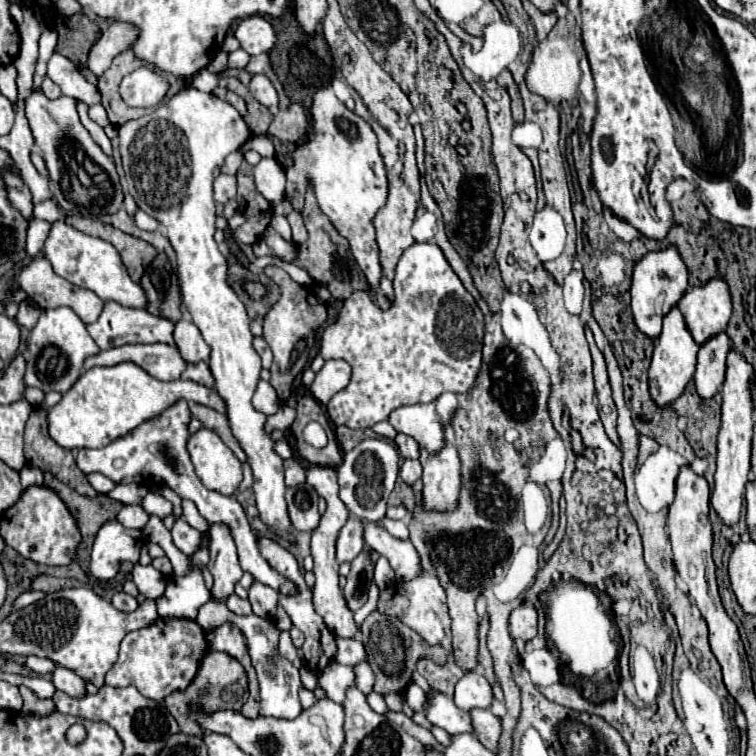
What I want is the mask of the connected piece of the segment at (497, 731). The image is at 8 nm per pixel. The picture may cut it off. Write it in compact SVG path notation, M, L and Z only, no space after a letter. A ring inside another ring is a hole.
M472 710L470 712L474 722L474 736L490 750L498 752L498 740L502 734L502 722L490 710Z

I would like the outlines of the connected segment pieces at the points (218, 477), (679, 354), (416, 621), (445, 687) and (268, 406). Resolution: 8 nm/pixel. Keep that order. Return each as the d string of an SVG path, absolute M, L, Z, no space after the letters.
M200 428L188 438L188 454L198 478L208 490L234 494L242 482L242 462L232 450L208 428Z
M674 306L664 316L664 328L662 328L662 334L658 336L658 346L654 346L652 364L650 364L650 394L658 406L672 404L682 394L684 386L694 374L696 352L698 352L698 344L694 342L680 308Z
M422 574L422 576L414 578L414 582L402 582L402 584L392 584L388 588L384 588L380 592L378 610L402 620L406 626L416 630L428 644L452 646L452 630L450 630L450 616L448 616L448 606L446 606L446 592L434 574Z
M450 652L448 662L444 666L438 666L432 660L420 660L418 662L418 672L428 680L428 684L434 690L438 690L446 696L454 696L454 686L464 676L464 670L454 662L452 652Z
M260 380L258 382L258 388L256 388L256 394L252 398L252 404L256 410L262 410L266 416L274 414L278 408L280 408L280 400L276 396L276 390L270 382L264 382Z

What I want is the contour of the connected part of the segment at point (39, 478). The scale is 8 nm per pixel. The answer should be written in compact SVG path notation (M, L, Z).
M26 466L20 472L20 480L22 480L24 488L30 488L30 486L36 486L36 484L44 484L44 474L42 474L42 470L38 470L34 466Z

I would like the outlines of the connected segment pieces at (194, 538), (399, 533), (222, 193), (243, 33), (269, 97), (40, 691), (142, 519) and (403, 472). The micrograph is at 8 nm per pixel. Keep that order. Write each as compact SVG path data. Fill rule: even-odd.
M176 518L174 522L174 528L172 528L172 538L174 538L174 544L178 550L182 550L186 556L190 556L198 544L200 544L200 532L194 530L192 526L188 526L184 520Z
M382 518L376 522L378 526L382 526L384 530L388 530L394 538L400 538L400 540L406 540L408 538L408 526L402 522L402 520L390 520L390 518Z
M220 174L214 178L214 200L226 204L228 200L236 198L236 178L228 174Z
M250 16L250 18L244 18L234 36L240 40L242 48L248 52L248 54L262 54L262 52L268 52L274 42L276 42L276 32L272 28L272 24L262 18L262 16Z
M254 74L248 88L250 88L250 92L254 94L254 98L260 104L268 106L270 110L278 110L278 94L276 94L276 88L272 86L272 82L264 74Z
M38 676L38 678L26 678L24 684L30 690L34 690L40 698L52 698L54 692L56 692L56 688L54 688L54 684L52 684L50 678L42 678L42 676Z
M140 504L124 505L124 508L118 512L118 522L124 524L126 528L142 530L149 520L149 515L144 511Z
M404 460L402 468L400 468L400 478L402 478L408 486L412 486L420 476L422 476L422 466L420 466L420 462L418 462L418 460Z

